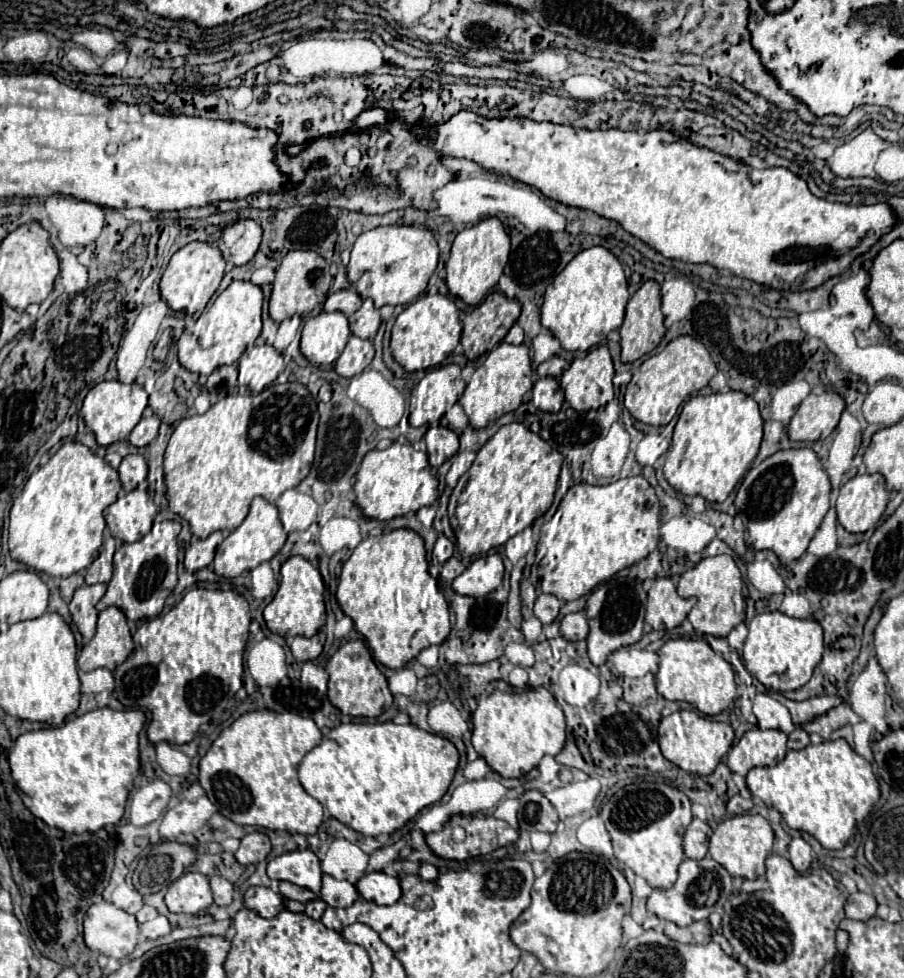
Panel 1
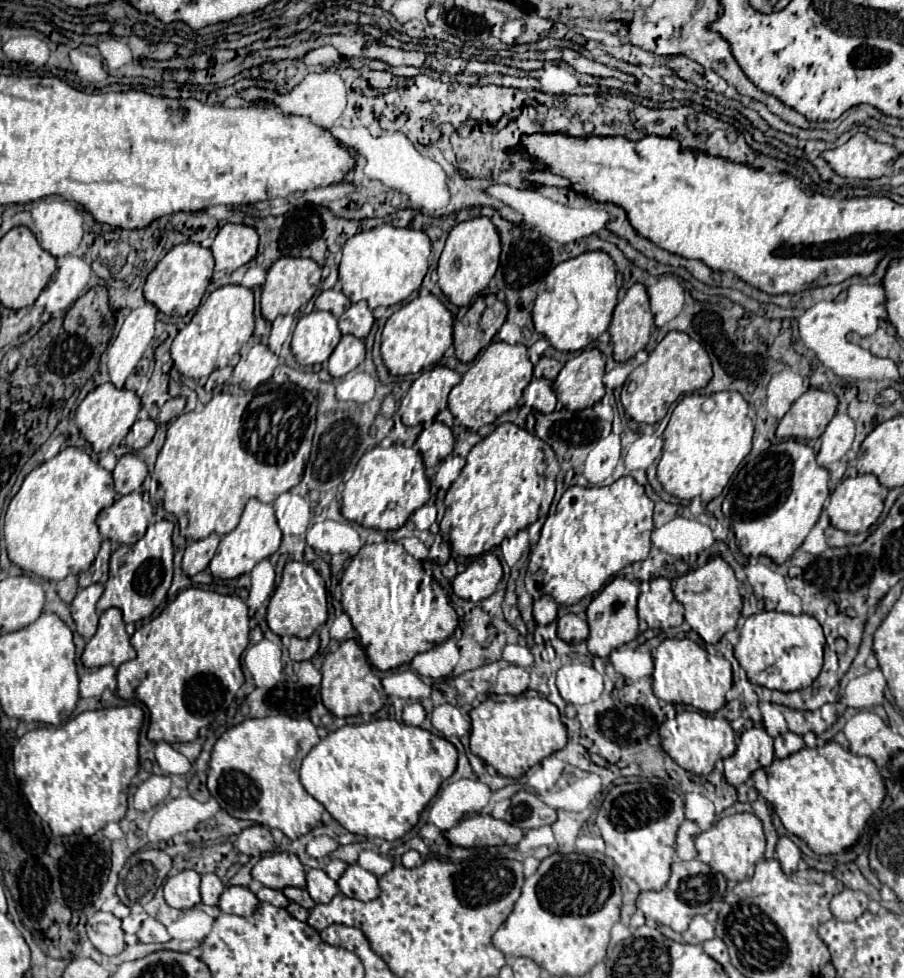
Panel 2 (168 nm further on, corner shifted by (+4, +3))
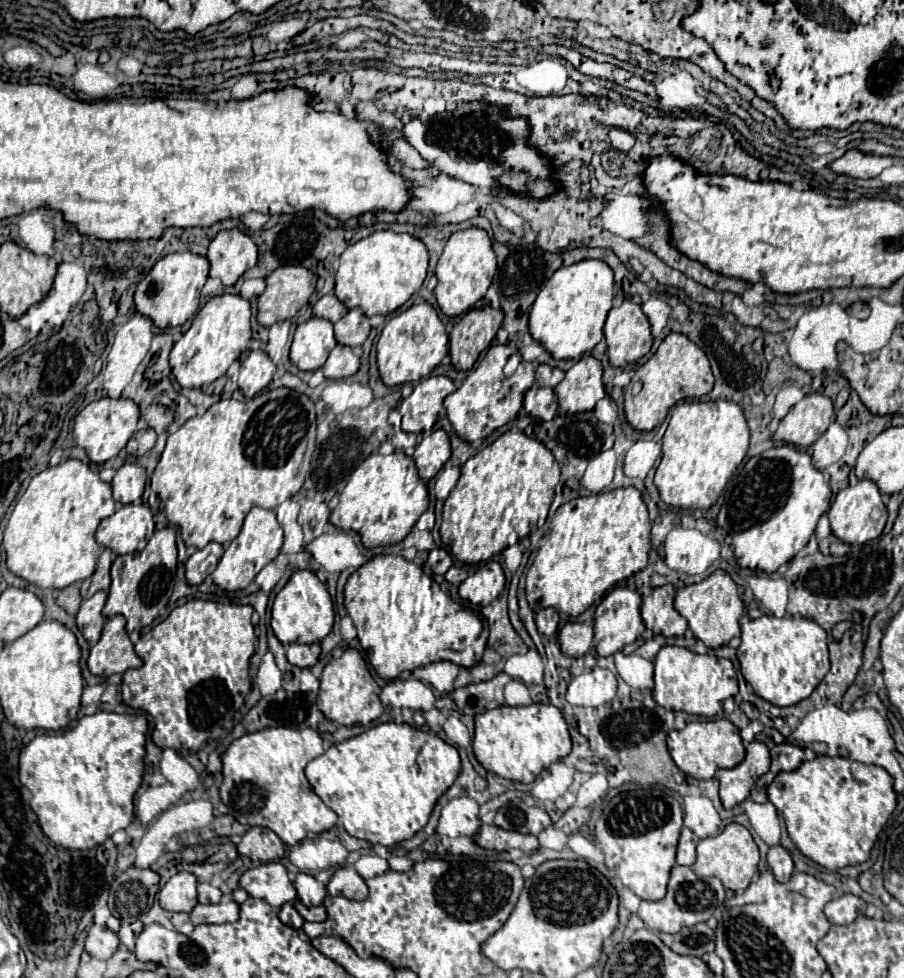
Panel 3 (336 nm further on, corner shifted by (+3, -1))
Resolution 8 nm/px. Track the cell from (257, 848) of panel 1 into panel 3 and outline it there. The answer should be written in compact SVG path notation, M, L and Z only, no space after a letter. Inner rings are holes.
M259 826L247 830L237 850L239 854L249 856L253 862L273 862L285 856L285 844L279 840L279 836Z

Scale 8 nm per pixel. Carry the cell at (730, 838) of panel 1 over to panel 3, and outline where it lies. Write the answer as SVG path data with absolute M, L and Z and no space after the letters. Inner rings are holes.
M731 822L725 826L721 834L705 838L697 844L697 862L693 864L693 872L697 872L697 876L715 876L723 882L725 890L737 892L749 886L751 878L757 874L757 864L759 864L759 850L749 830L741 824Z

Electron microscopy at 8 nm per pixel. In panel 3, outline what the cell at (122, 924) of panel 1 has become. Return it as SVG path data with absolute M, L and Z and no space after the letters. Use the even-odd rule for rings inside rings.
M91 926L87 940L85 940L85 950L99 960L107 960L115 954L119 948L119 938L113 934L107 926Z

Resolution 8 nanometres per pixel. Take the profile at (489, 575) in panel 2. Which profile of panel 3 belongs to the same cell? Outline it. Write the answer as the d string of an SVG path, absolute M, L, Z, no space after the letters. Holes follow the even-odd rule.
M489 560L465 582L461 582L459 596L463 600L469 600L471 604L485 606L485 604L491 604L501 594L503 588L505 588L503 568L497 560Z

